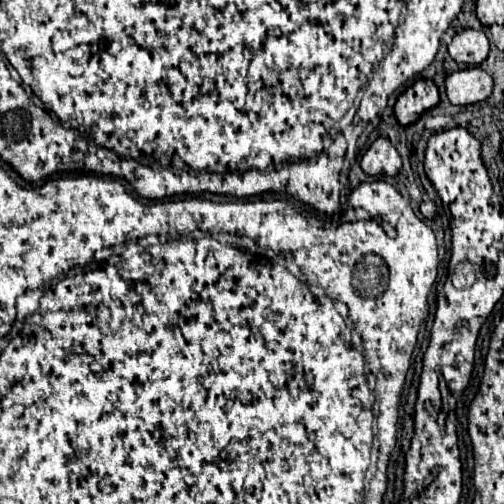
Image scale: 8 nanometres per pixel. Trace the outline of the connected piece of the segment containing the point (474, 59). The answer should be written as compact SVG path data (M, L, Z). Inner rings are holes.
M464 29L454 35L452 43L448 45L448 53L458 63L468 65L480 65L490 51L490 41L484 31L476 29Z

